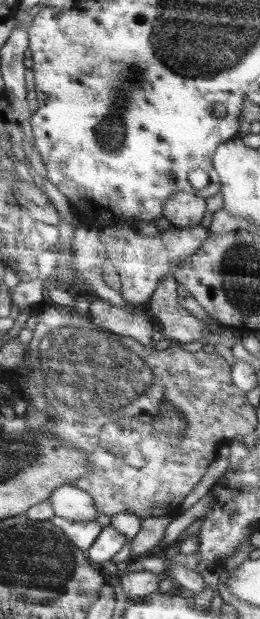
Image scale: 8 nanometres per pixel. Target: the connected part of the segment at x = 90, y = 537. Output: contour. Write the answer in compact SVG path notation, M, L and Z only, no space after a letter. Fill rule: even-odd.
M54 517L50 520L51 524L62 530L66 538L84 554L89 547L97 540L99 533L102 531L102 525L96 521L71 521L67 518Z

